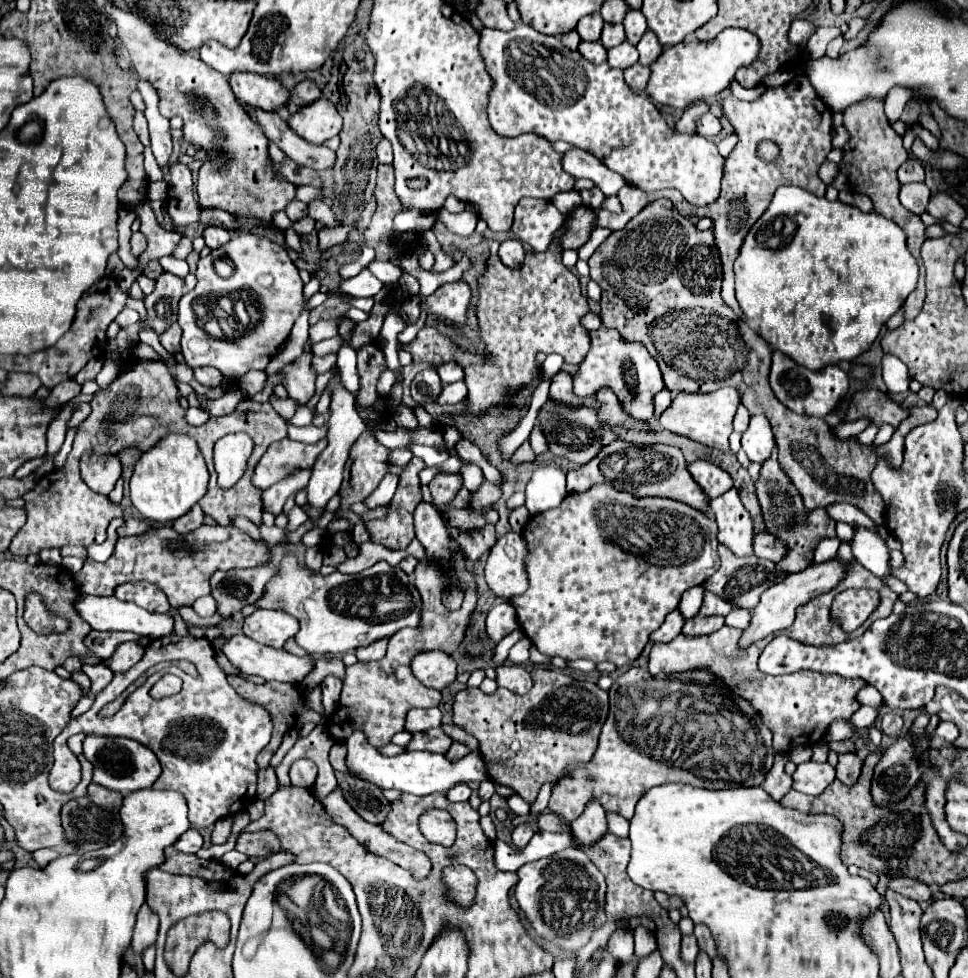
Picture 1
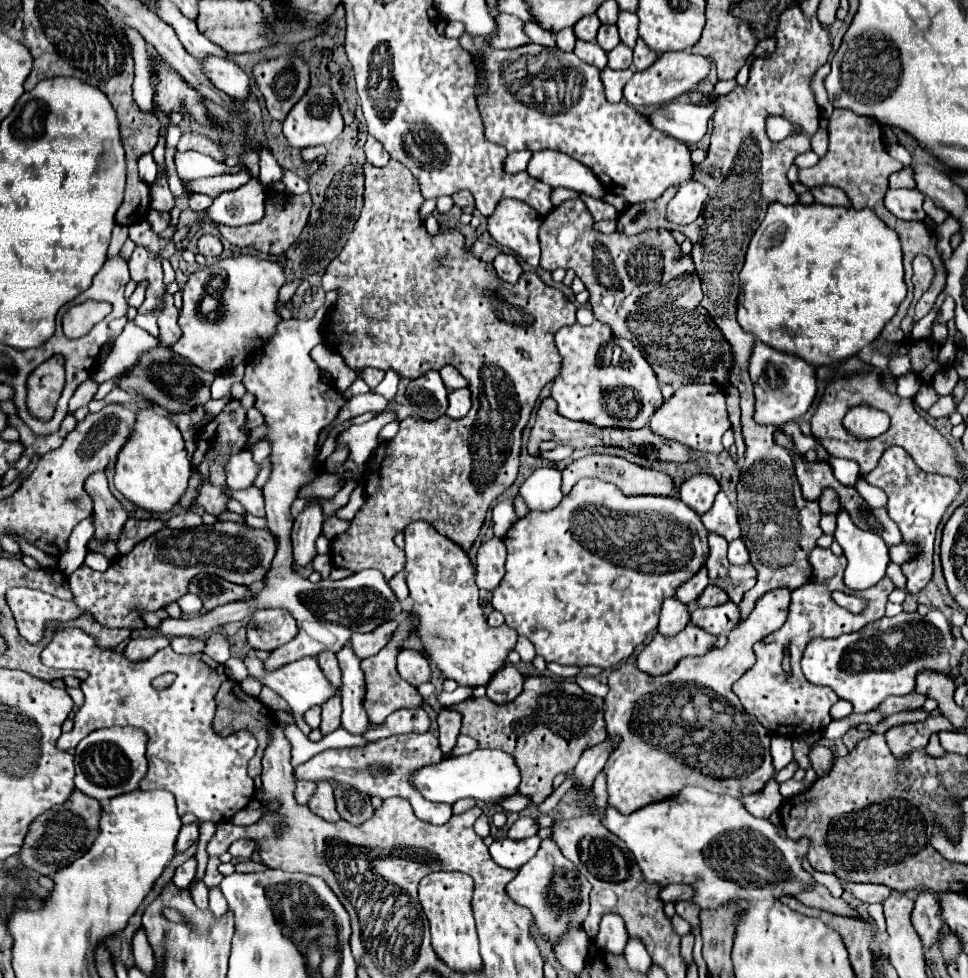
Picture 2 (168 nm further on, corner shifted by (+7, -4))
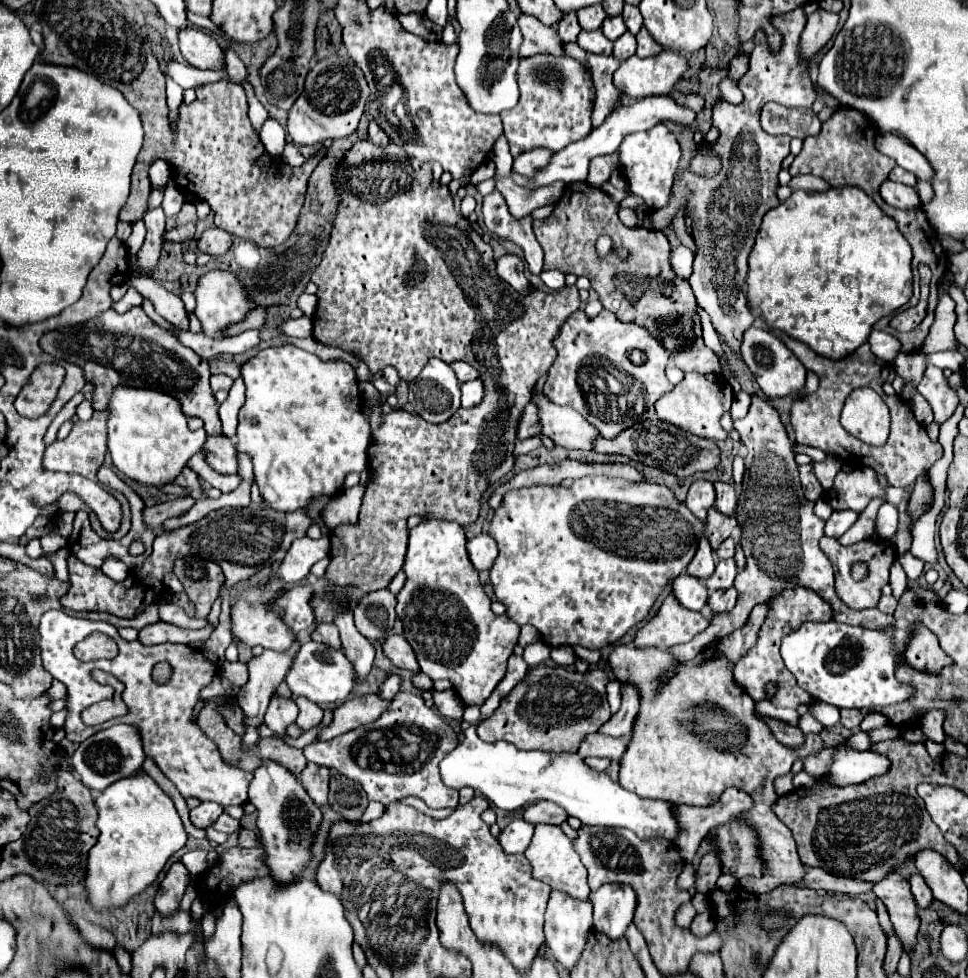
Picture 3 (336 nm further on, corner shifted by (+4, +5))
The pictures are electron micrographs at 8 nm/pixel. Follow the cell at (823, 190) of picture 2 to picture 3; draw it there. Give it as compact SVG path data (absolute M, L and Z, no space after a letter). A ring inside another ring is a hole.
M796 175L790 181L790 187L796 189L804 189L804 191L826 191L830 189L830 183L824 181L822 177L814 177L814 175Z

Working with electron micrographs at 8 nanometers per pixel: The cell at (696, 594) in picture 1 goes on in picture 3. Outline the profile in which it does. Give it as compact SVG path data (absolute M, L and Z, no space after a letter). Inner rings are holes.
M706 537L700 539L700 545L698 545L698 551L694 555L694 559L690 561L688 565L688 575L696 575L696 579L708 579L712 573L714 573L714 567L716 567L716 561L714 561L714 553L710 549L710 543Z

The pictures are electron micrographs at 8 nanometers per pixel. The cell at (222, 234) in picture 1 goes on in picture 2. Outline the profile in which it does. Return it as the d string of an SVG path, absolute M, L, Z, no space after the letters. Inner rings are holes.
M201 236L199 238L199 254L203 254L205 258L219 258L223 252L223 244L219 238L215 236Z

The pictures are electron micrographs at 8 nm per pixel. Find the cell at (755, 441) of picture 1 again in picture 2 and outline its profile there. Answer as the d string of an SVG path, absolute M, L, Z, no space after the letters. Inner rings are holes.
M755 340L755 346L749 356L749 376L755 386L755 398L757 398L755 420L759 420L759 424L787 422L803 416L813 404L817 394L815 370L805 360L801 360L799 356L783 354L759 340Z

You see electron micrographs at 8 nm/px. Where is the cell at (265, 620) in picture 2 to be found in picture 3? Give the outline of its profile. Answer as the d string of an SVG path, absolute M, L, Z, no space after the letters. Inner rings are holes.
M296 585L276 599L274 605L278 607L278 611L282 611L282 619L286 627L290 627L290 631L300 633L314 627L314 613L308 605L312 595L312 585Z

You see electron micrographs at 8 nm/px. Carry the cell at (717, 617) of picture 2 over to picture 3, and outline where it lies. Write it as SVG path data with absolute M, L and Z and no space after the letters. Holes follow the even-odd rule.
M730 587L726 591L714 591L708 597L708 607L712 611L712 615L722 613L722 611L732 611L736 605L736 589Z

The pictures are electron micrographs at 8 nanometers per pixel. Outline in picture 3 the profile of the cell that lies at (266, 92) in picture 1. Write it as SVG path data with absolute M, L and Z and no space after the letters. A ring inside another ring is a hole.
M188 29L180 31L178 37L180 37L180 51L190 65L210 71L226 69L226 49L212 35L198 29Z

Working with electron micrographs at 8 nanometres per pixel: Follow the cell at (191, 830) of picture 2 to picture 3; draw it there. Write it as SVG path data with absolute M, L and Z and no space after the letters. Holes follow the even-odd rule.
M200 803L196 809L190 811L190 821L194 827L200 827L200 829L206 829L210 827L220 815L222 815L222 807L218 803Z

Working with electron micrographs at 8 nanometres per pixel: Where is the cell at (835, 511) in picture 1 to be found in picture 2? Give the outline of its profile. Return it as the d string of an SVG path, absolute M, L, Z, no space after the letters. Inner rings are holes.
M825 488L821 498L819 498L819 504L821 504L821 512L825 514L837 514L841 504L839 504L839 496L833 488Z

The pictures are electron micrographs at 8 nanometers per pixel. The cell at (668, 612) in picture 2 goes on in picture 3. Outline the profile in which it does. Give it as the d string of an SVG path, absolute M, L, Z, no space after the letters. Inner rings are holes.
M682 573L674 579L672 595L678 599L678 603L682 603L686 609L692 609L692 611L700 611L708 599L708 591L704 583L688 573Z

